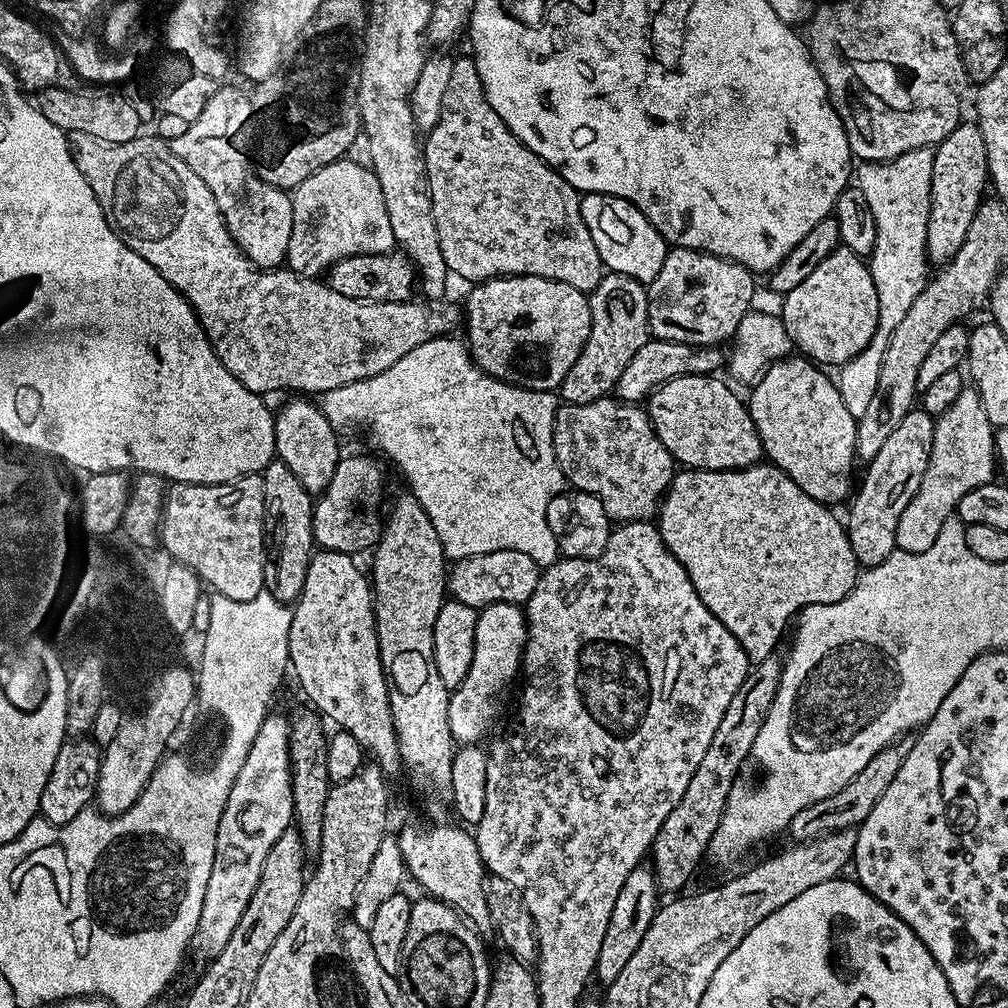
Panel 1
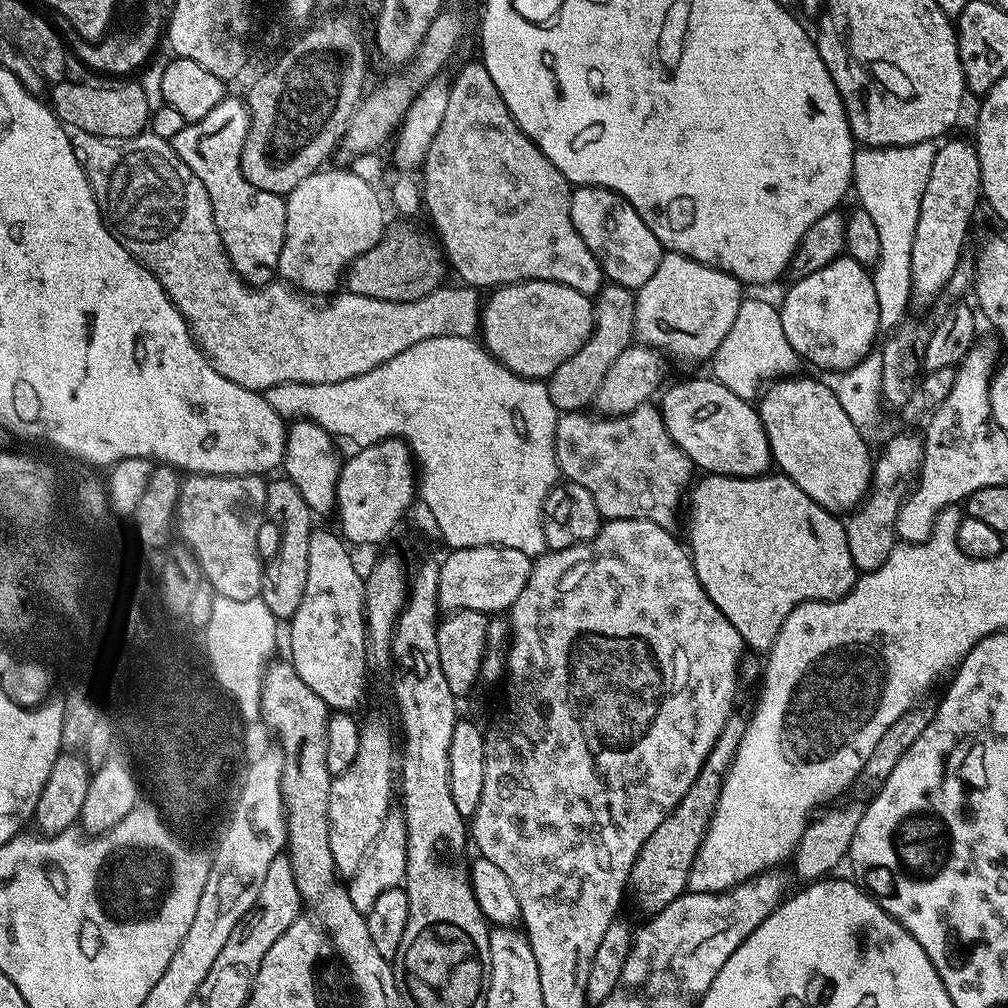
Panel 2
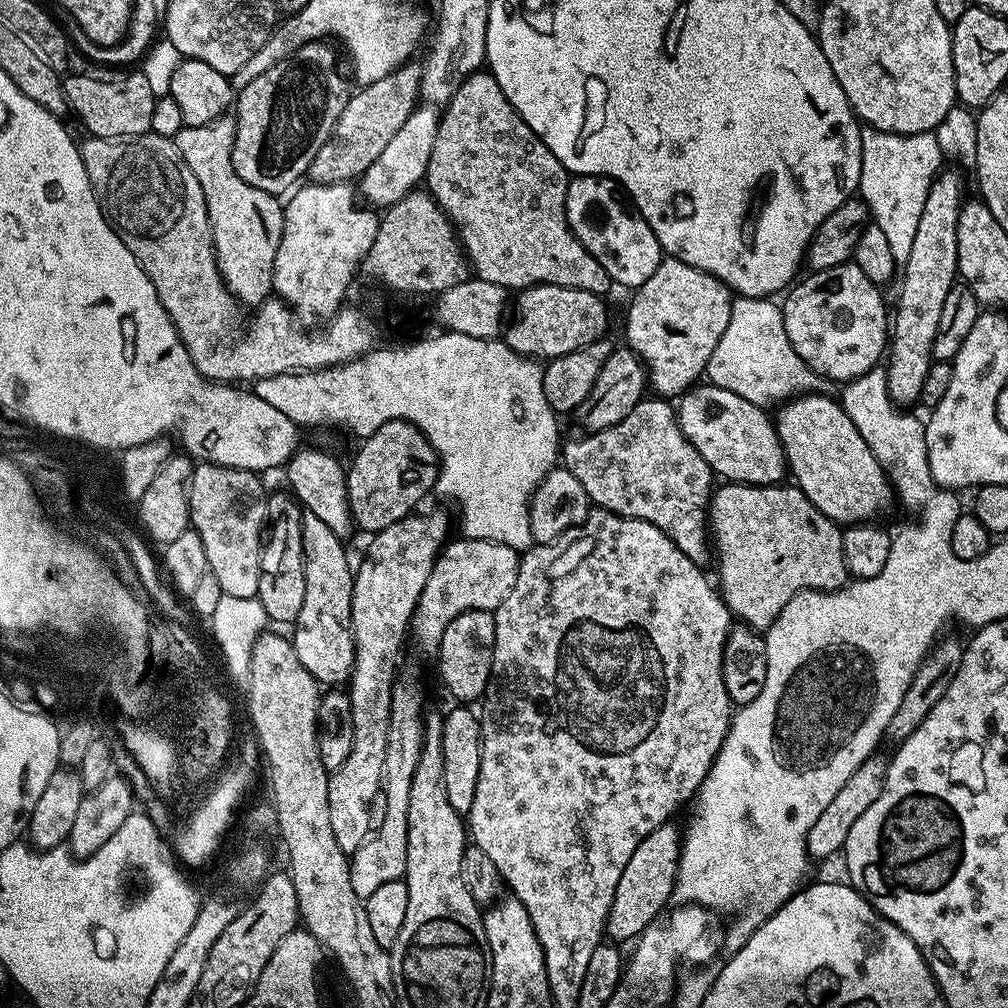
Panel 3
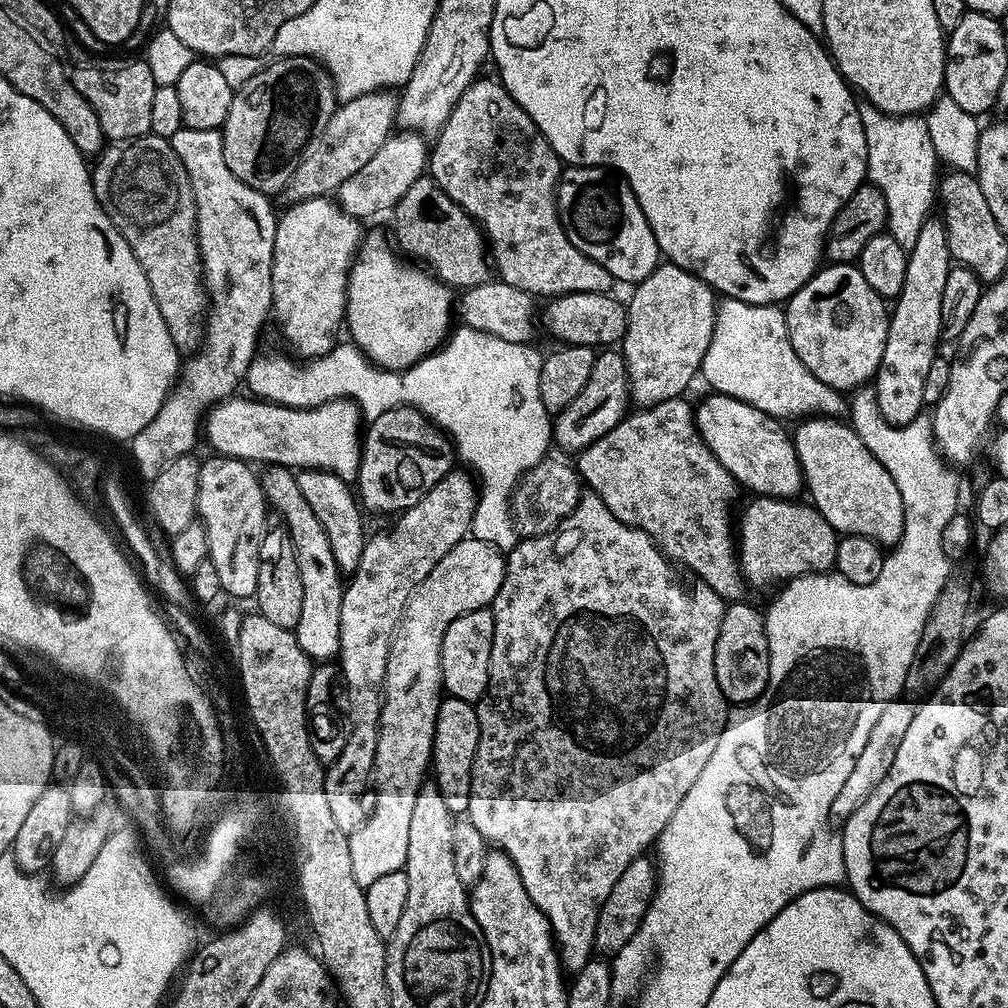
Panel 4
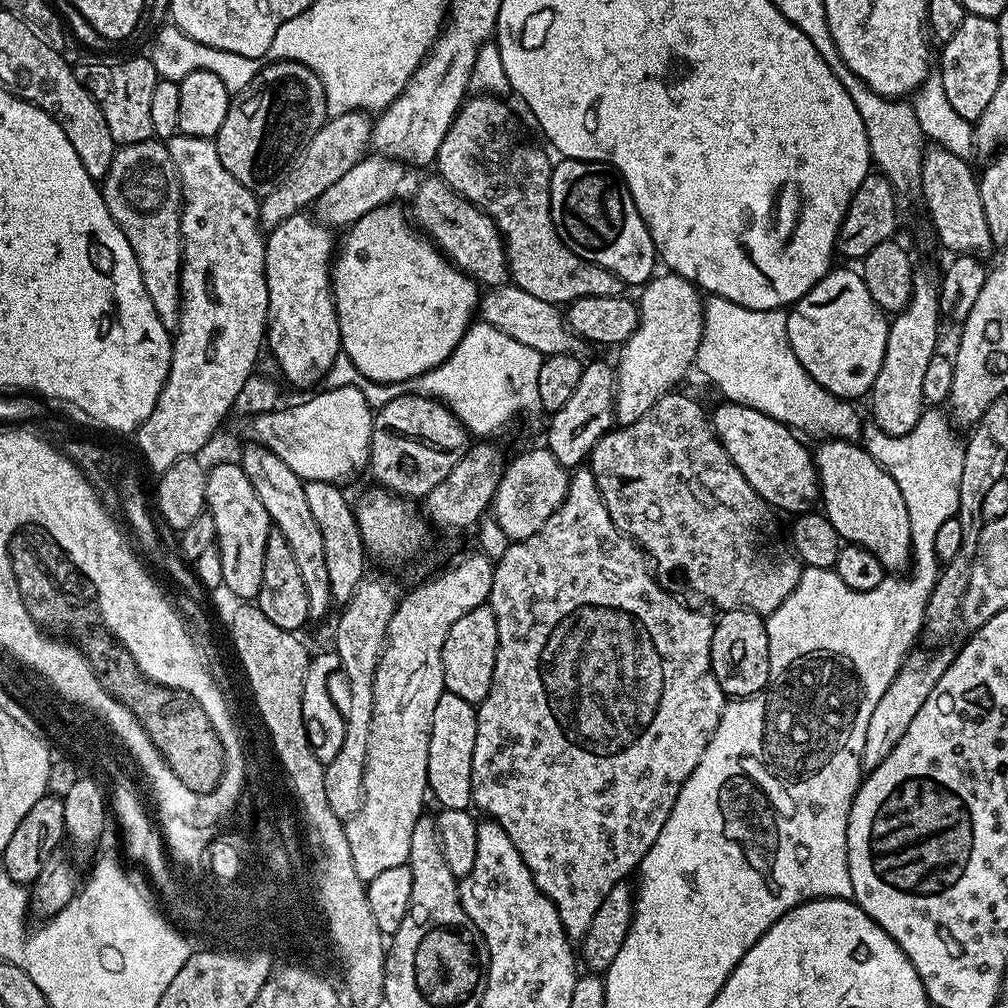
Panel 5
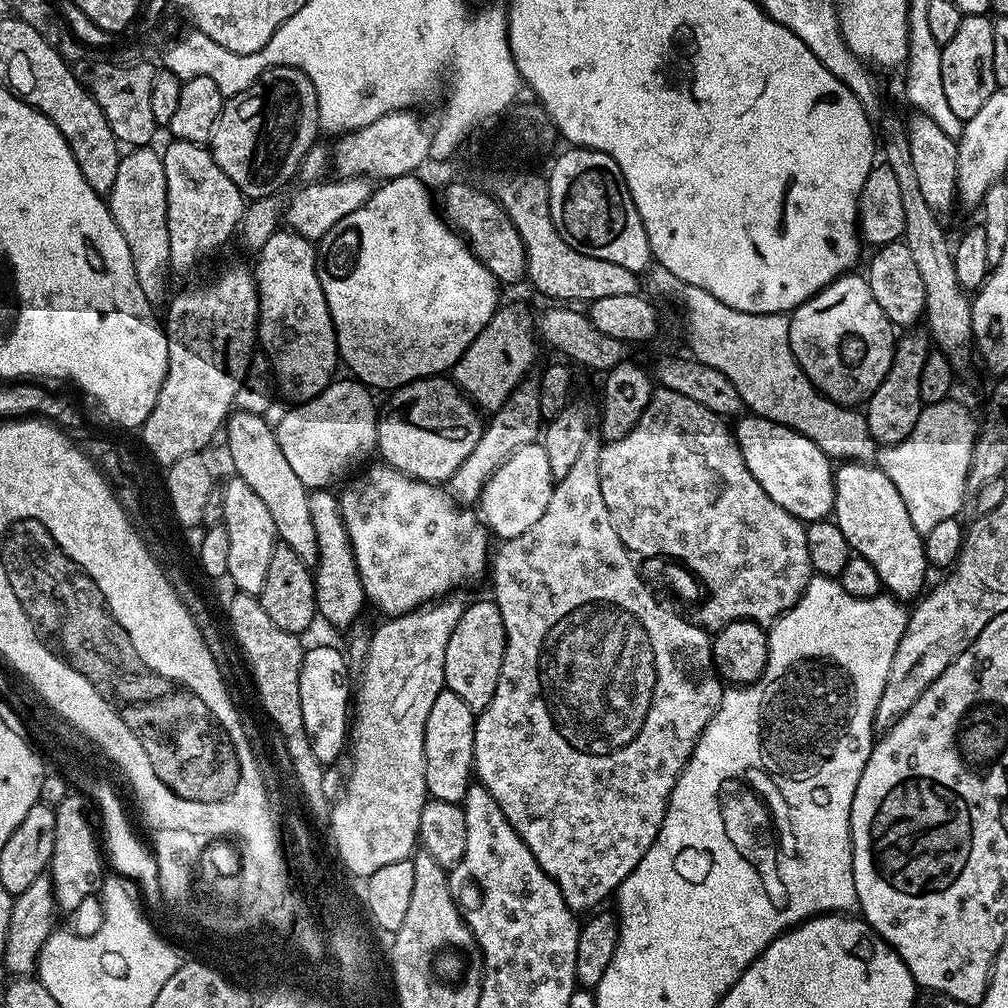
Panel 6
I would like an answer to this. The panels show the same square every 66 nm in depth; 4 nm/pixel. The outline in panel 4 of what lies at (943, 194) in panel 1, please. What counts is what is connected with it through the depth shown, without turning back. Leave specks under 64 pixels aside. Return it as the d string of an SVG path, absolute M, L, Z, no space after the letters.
M932 214L926 222L922 222L922 231L914 241L914 246L907 249L908 261L906 262L906 282L902 282L902 290L895 297L891 305L886 330L886 350L880 355L880 365L874 374L874 387L878 398L878 410L886 422L890 422L895 428L901 428L903 424L914 422L925 411L926 405L922 398L924 380L930 371L930 362L938 354L936 348L942 344L942 293L946 286L946 274L954 266L950 246L946 242L946 226L939 215Z

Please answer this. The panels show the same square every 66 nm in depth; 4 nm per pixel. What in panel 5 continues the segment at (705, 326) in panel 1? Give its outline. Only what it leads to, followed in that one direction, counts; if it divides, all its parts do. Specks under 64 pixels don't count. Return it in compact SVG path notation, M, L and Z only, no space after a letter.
M675 274L653 275L638 296L640 325L626 343L619 345L620 361L615 361L615 423L623 426L638 422L658 398L668 395L689 371L693 371L698 346L704 333L704 301L701 289L691 280Z

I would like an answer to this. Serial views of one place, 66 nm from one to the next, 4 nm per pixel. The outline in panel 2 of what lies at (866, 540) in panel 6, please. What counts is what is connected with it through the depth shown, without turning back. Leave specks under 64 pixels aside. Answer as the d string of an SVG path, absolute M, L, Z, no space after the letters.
M800 375L769 383L758 400L772 459L818 506L833 514L851 513L872 486L873 453L868 453L865 433L850 422L835 391L820 380Z

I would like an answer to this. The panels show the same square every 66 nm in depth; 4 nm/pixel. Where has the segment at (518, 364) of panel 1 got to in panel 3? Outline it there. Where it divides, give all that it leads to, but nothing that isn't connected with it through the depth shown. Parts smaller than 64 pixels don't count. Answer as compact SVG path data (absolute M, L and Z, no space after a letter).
M536 284L532 288L523 289L517 296L520 297L517 300L515 297L516 309L511 309L502 339L510 346L510 350L518 354L547 362L593 344L607 333L604 332L608 328L608 308L604 305L605 301L586 290Z

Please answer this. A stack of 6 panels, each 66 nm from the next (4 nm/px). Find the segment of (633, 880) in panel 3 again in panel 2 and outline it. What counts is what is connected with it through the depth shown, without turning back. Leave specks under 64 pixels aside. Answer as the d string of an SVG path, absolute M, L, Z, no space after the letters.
M742 715L729 716L726 726L722 726L722 734L718 734L718 742L710 750L698 778L682 794L682 802L662 818L662 823L656 827L654 834L642 842L642 850L638 850L636 861L632 867L630 877L630 896L636 899L638 907L644 914L660 912L670 902L689 891L688 878L694 864L694 858L700 849L700 843L704 841L704 835L708 829L710 818L716 809L716 803L720 797L720 791L724 785L724 775L728 767L732 765L734 754L742 742L742 734L746 734L747 719Z

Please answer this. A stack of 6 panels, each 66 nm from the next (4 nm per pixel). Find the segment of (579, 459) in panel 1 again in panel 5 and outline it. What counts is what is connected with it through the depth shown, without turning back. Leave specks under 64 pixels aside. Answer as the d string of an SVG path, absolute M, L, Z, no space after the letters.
M673 390L668 395L658 398L658 402L654 402L652 409L647 414L642 414L642 418L638 418L638 422L626 424L607 432L592 448L590 467L598 482L598 490L606 502L606 510L610 510L610 518L614 522L614 526L618 526L618 530L625 532L634 543L640 545L641 549L655 563L657 560L660 564L669 564L676 572L684 572L689 586L698 595L705 596L721 613L745 608L747 611L754 611L767 618L771 612L778 610L778 606L782 606L782 602L786 602L786 598L790 598L794 586L798 586L802 571L800 557L787 543L784 543L785 545L772 544L772 535L776 532L776 520L772 517L774 515L772 505L757 494L754 486L750 486L750 482L746 482L742 470L738 470L738 466L734 466L730 454L726 454L722 442L716 437L706 408L704 412L703 406L698 401L683 396L680 390Z

